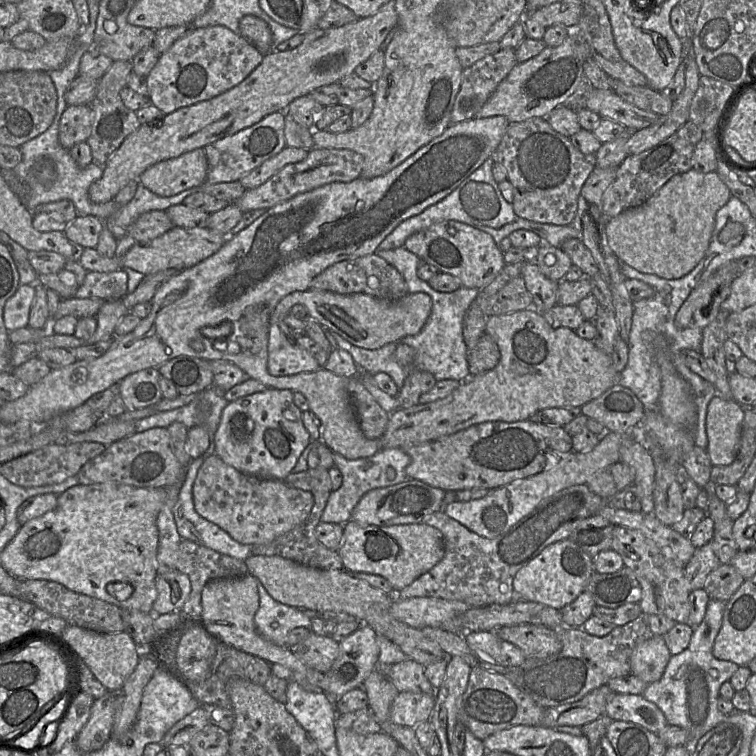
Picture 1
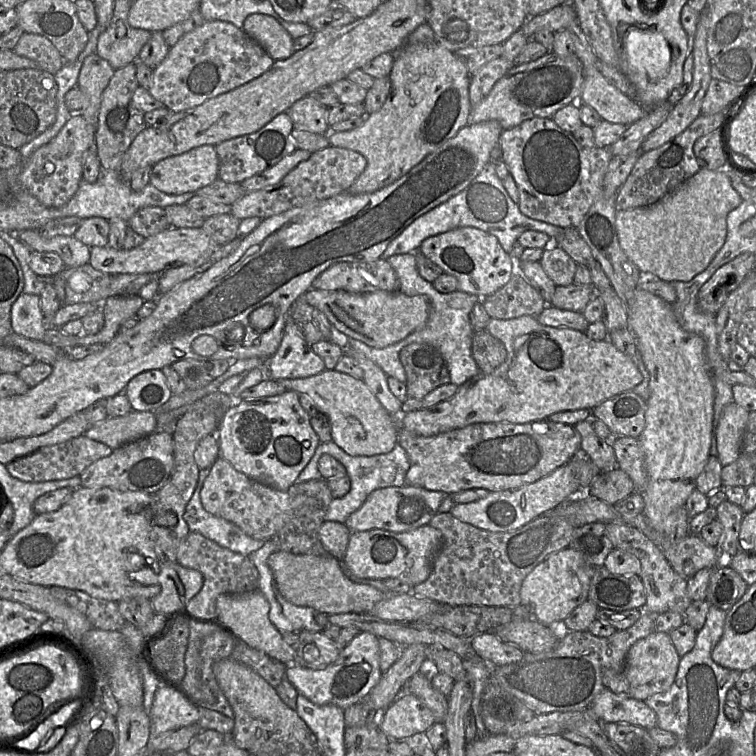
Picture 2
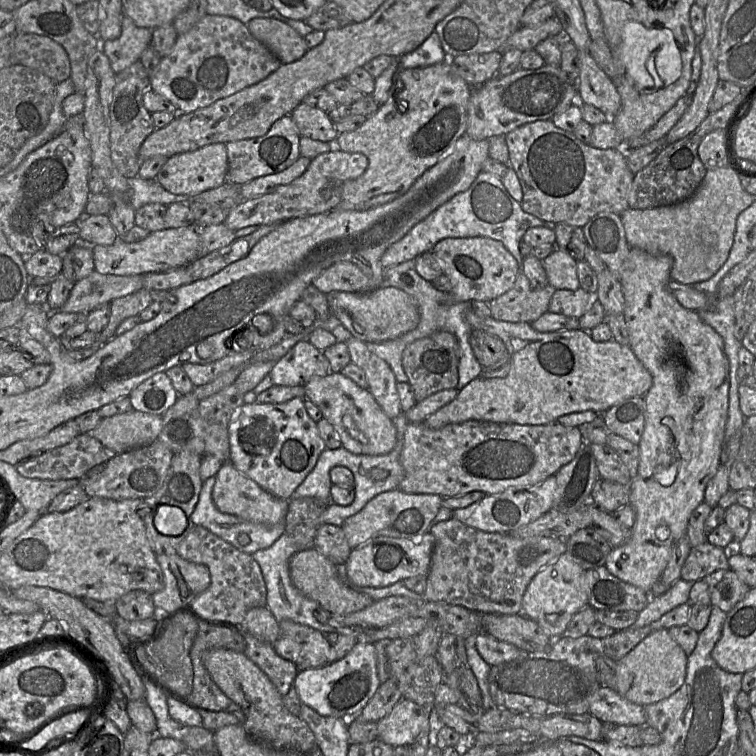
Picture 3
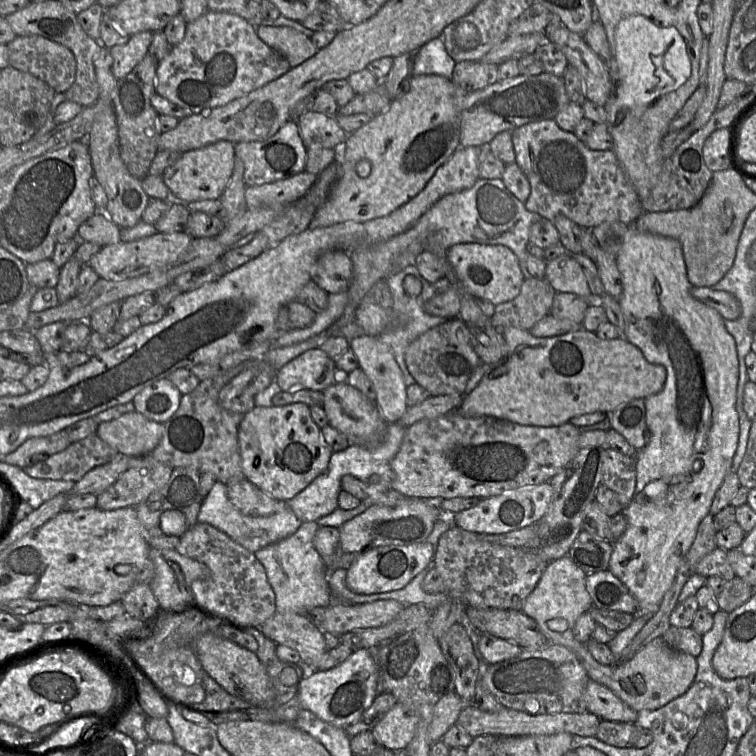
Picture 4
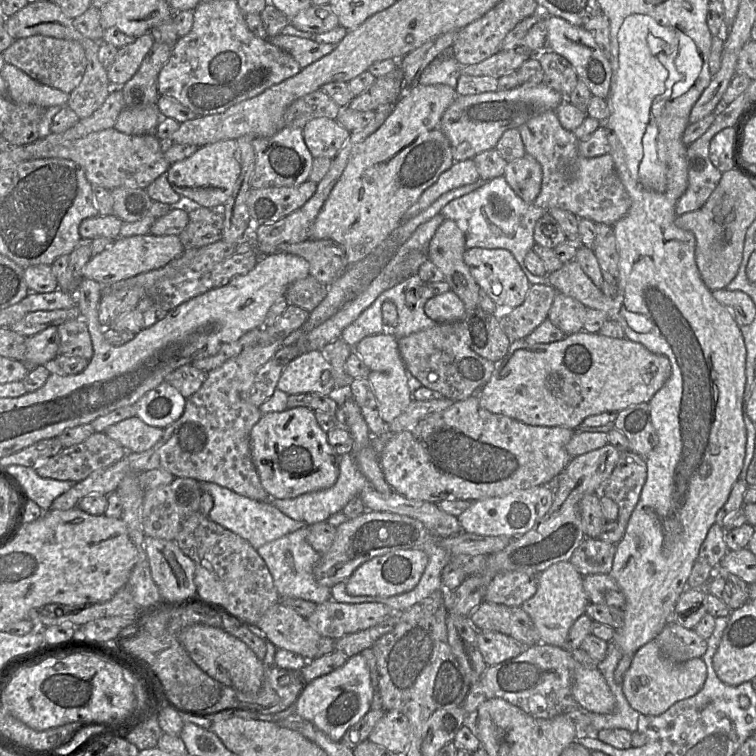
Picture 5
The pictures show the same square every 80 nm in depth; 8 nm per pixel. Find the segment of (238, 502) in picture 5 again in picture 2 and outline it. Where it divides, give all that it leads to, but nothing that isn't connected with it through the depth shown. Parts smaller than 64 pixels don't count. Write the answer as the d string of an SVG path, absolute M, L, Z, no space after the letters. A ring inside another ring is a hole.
M209 469L199 471L195 492L187 503L183 518L190 532L197 532L233 552L249 556L260 549L265 541L246 535L237 525L207 512L201 503L200 491Z

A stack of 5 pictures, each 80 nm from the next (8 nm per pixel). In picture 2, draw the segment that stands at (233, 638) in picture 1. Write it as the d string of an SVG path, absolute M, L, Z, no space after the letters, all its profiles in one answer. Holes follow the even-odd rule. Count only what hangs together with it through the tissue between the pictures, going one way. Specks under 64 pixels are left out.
M259 589L244 594L223 594L216 600L216 618L229 627L236 639L287 666L293 665L295 664L295 655L284 649L282 634L270 621L269 610L270 605Z

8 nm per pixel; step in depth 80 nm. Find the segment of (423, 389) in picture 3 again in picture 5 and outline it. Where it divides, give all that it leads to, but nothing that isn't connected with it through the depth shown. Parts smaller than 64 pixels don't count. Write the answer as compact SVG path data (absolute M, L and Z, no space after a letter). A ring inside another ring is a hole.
M464 321L438 323L398 340L399 353L407 370L431 390L454 402L472 396L486 385L495 371L495 363L475 353L468 344Z

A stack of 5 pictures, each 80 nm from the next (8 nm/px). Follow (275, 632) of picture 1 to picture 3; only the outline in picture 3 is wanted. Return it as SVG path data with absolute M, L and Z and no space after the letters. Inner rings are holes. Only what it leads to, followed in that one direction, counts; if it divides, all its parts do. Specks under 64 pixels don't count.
M284 533L273 543L273 545L268 548L258 550L251 555L261 568L267 589L267 607L270 609L276 621L280 622L282 620L292 620L293 622L309 626L322 633L337 632L340 635L343 632L349 632L356 635L361 629L334 627L328 624L321 624L315 619L314 612L320 608L319 603L305 597L299 590L296 589L290 578L289 561L290 558L298 551L300 550L293 538Z

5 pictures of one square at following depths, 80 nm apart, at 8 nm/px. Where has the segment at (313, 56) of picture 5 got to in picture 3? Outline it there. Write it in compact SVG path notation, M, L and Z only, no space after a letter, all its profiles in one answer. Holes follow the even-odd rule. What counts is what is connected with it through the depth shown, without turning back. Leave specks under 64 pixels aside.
M253 18L247 27L282 63L295 62L309 50L303 36L275 18Z

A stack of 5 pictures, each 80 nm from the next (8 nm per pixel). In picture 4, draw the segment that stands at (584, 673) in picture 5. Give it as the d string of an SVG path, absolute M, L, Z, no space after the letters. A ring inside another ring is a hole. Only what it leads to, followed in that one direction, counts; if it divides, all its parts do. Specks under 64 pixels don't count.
M589 680L584 693L587 711L601 720L636 723L638 712L624 703L606 686Z

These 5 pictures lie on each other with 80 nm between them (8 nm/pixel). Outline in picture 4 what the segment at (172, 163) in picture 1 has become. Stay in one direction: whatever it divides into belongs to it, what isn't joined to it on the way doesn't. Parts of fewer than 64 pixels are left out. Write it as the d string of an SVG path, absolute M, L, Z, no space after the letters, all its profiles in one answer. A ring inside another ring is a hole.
M222 140L182 153L161 176L175 201L188 205L195 201L220 199L232 176L235 158L234 143Z

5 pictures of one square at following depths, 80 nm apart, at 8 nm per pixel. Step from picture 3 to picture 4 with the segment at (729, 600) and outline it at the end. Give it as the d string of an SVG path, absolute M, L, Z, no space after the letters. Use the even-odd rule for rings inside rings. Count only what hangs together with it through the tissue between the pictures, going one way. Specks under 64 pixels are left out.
M710 576L706 579L705 585L712 591L720 610L727 613L745 604L755 590L737 576L730 580Z

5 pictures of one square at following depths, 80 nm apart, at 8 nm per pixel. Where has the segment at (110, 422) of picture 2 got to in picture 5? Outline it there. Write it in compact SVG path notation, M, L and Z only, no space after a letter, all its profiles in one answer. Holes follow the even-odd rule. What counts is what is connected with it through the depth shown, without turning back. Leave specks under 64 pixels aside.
M134 416L109 426L104 433L121 444L127 453L141 453L151 449L160 440L164 429L150 426Z

